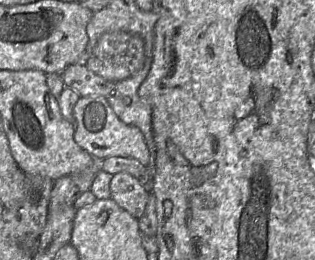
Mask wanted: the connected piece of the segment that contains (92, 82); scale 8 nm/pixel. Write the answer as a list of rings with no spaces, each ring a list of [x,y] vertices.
[[[84,64],[68,66],[61,72],[65,88],[75,90],[80,97],[100,95],[108,97],[116,82],[111,82],[92,73]]]

